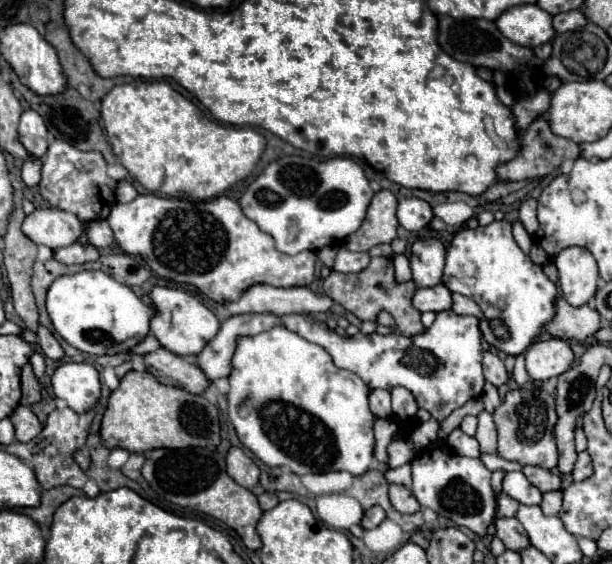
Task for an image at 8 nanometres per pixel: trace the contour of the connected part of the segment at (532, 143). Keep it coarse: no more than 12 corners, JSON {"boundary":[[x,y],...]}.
{"boundary":[[534,119],[520,153],[496,167],[498,181],[544,177],[578,145]]}

